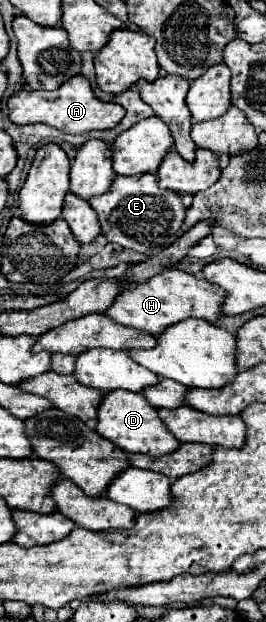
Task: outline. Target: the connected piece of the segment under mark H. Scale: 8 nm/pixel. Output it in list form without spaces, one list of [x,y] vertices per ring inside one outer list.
[[[165,270],[143,284],[127,286],[125,292],[117,296],[117,300],[105,314],[117,324],[139,328],[153,336],[159,336],[167,326],[173,326],[187,318],[201,318],[215,324],[223,314],[221,312],[223,300],[225,300],[225,290],[219,288],[217,284],[201,280],[181,270]]]

